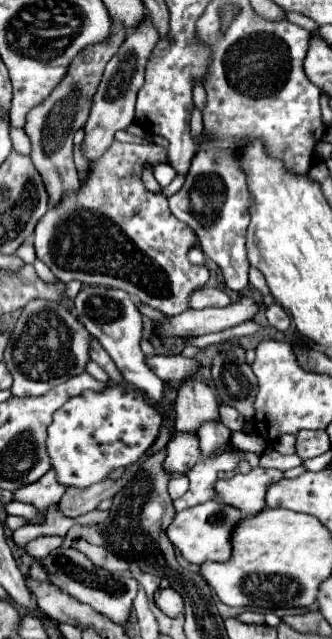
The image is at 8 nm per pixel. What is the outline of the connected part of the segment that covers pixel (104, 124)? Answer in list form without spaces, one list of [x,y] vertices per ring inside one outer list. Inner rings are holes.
[[[146,17],[140,27],[132,29],[126,35],[118,53],[108,61],[108,65],[104,69],[102,83],[98,87],[98,93],[94,95],[94,105],[92,105],[90,117],[84,125],[86,135],[84,135],[84,141],[82,141],[82,151],[84,151],[84,157],[88,161],[96,161],[96,157],[100,153],[104,153],[104,149],[108,149],[108,145],[112,145],[114,133],[120,131],[120,129],[126,129],[134,121],[136,95],[138,95],[138,91],[144,83],[144,67],[146,67],[146,61],[148,61],[156,43],[158,43],[156,27],[150,21],[150,17]]]

